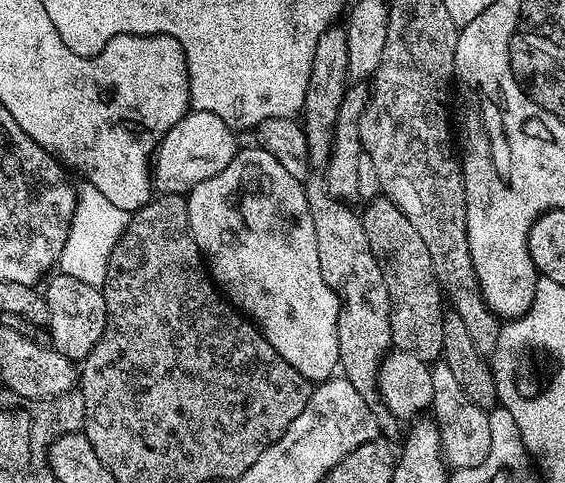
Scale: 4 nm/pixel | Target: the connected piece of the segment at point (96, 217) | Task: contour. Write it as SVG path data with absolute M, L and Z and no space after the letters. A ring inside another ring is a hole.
M86 184L77 191L78 207L70 221L68 240L64 240L64 248L60 252L56 266L61 273L76 276L76 280L84 280L84 284L101 287L106 282L108 260L130 223L131 211L116 208L112 200L104 196L92 185Z

